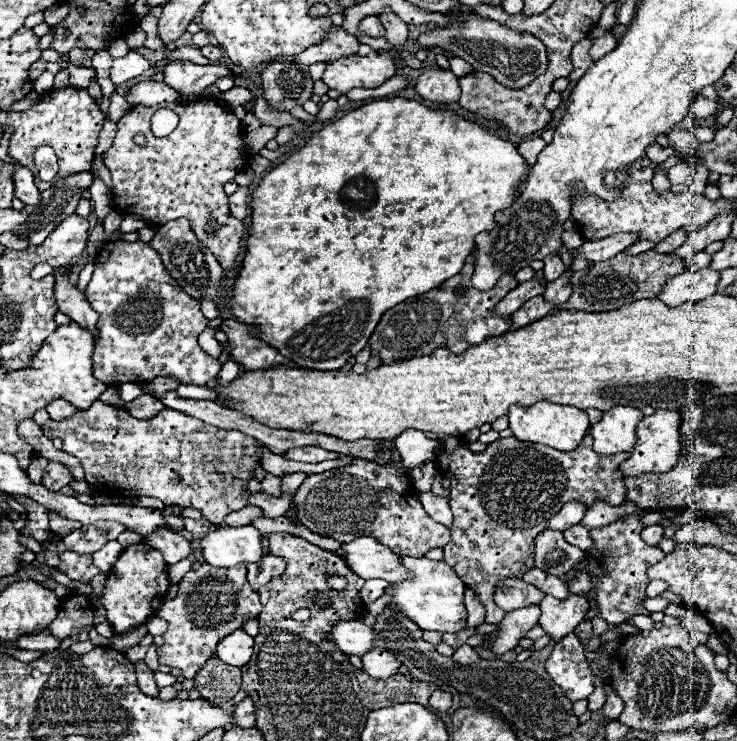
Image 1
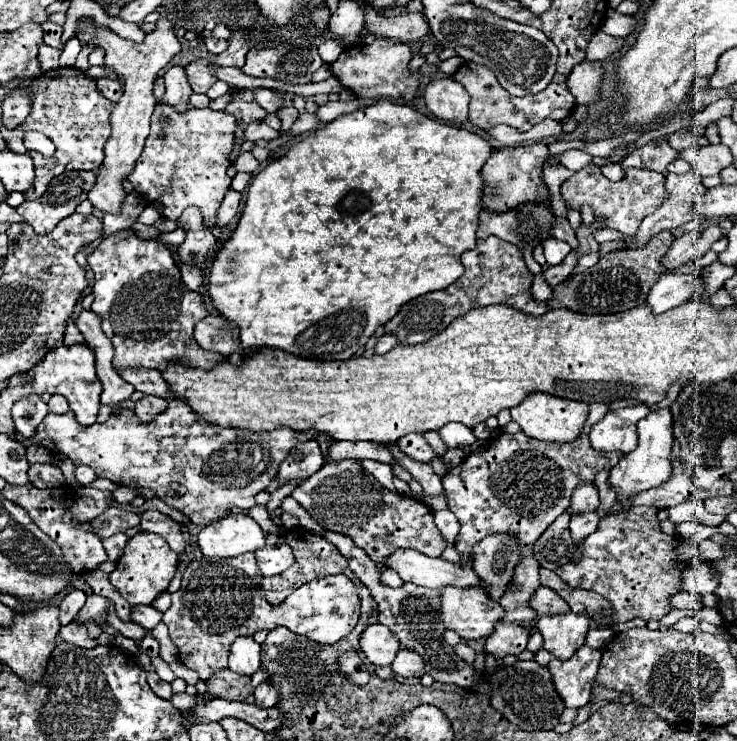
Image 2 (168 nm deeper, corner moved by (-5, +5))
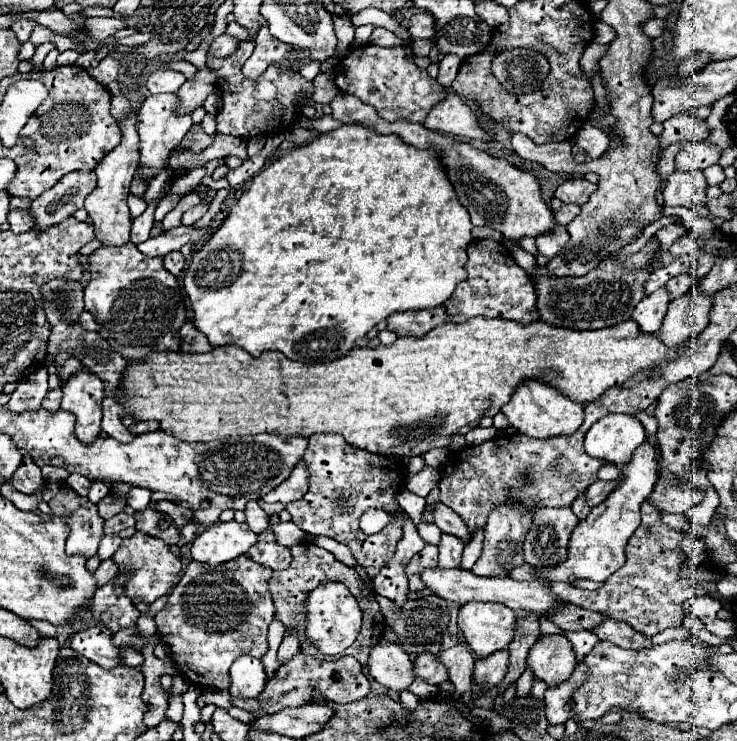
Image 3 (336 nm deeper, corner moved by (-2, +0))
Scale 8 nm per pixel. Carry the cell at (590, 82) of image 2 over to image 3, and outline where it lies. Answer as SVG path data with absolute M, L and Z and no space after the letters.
M590 43L590 45L584 49L584 53L582 53L580 67L582 67L588 75L592 75L592 73L596 71L596 67L598 67L600 57L602 57L604 53L606 53L606 47L604 47L604 45L600 45L600 43Z

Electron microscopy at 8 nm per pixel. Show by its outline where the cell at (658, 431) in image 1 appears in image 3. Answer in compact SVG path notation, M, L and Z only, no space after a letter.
M644 441L632 455L630 463L622 469L622 483L608 495L604 503L592 507L588 517L574 527L570 535L570 553L562 565L554 565L554 569L536 569L538 577L546 581L564 581L570 583L574 579L590 579L590 581L606 581L614 571L624 565L624 549L628 537L640 525L640 505L650 497L654 485L658 481L658 461L654 455L654 447Z

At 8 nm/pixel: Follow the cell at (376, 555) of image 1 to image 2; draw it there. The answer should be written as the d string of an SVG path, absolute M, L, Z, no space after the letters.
M397 550L387 556L385 566L395 570L403 582L413 582L425 588L443 586L479 586L479 578L471 566L459 566L443 558L429 558L417 550Z

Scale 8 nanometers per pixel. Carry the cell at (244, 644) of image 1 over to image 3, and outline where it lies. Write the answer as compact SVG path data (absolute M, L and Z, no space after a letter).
M242 655L234 661L230 669L232 685L230 685L230 695L232 697L258 697L262 693L262 687L266 685L266 675L262 661L250 655Z

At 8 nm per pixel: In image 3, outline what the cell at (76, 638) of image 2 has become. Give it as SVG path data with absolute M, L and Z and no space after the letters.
M92 627L92 629L80 631L70 639L70 647L82 653L86 659L100 665L102 669L114 669L122 665L120 661L122 651L120 647L112 645L112 633L108 633L108 629Z

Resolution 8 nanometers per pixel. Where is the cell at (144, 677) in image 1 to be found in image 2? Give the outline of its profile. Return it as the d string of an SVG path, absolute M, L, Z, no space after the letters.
M147 674L147 682L149 682L149 686L151 686L151 690L159 696L159 698L165 698L165 700L169 700L171 698L171 684L169 682L163 682L157 674Z

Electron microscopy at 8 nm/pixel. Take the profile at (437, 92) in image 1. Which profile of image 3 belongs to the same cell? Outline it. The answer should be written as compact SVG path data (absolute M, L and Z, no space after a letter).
M450 93L444 101L440 101L430 109L424 125L440 133L452 133L458 137L488 141L488 135L476 125L474 111L468 107L464 99L460 99L454 93Z

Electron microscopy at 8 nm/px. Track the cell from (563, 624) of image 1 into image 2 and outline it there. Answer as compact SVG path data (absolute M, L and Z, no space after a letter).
M565 612L557 616L541 616L537 620L537 630L543 634L543 646L555 658L567 660L577 648L585 644L591 618L585 612Z

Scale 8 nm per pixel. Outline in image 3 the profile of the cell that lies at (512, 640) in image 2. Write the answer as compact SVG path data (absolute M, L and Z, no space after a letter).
M504 649L504 651L492 653L490 657L478 659L472 671L472 679L478 685L480 693L486 693L502 683L506 669L508 669L508 651Z

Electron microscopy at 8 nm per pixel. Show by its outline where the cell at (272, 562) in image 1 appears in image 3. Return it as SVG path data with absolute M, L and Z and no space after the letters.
M264 529L260 535L258 535L258 541L256 545L248 551L248 555L260 563L260 565L266 565L274 571L284 571L290 561L292 561L292 555L290 555L290 549L288 547L282 547L276 543L274 539L274 533L272 529Z

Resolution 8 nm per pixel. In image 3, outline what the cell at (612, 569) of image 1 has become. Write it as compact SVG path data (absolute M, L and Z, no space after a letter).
M650 501L642 505L642 523L632 533L626 547L626 563L600 589L584 591L570 583L552 583L552 591L564 601L582 609L610 615L626 621L632 629L644 635L656 635L668 627L682 625L686 615L684 601L708 595L704 583L716 579L716 567L706 555L704 537L696 533L682 533L662 523L662 511L654 509Z

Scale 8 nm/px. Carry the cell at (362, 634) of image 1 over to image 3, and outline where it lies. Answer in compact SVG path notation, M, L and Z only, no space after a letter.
M380 641L372 649L368 671L380 685L394 691L406 691L414 681L412 657L394 643Z

